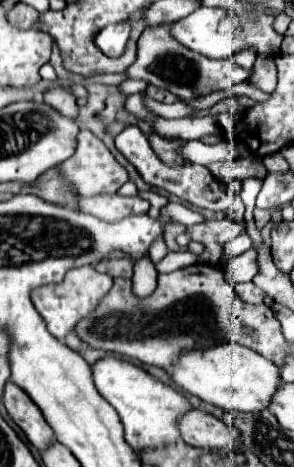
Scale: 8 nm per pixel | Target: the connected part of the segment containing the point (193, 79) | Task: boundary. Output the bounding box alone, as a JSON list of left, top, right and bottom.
[123,25,249,101]

